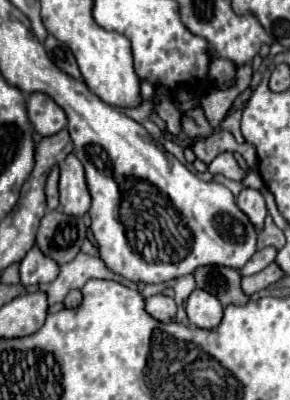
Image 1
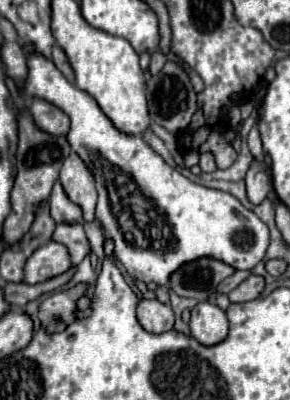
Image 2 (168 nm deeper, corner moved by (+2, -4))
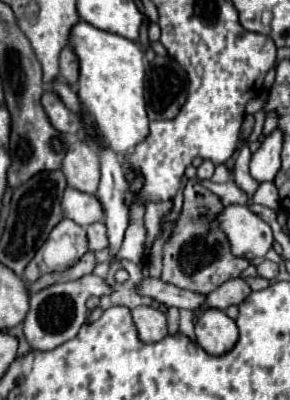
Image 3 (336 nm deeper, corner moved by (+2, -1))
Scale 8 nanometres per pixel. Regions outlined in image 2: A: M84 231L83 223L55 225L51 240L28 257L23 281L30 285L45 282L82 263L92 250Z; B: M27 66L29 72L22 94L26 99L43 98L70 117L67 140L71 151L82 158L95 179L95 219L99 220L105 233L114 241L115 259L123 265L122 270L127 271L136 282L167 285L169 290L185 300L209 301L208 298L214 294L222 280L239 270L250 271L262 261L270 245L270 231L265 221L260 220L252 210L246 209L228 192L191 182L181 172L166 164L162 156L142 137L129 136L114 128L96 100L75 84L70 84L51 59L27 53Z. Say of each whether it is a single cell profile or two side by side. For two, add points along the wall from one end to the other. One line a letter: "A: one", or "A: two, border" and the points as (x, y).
A: two, border (51, 239), (62, 243), (66, 247), (70, 261), (74, 265)
B: two, border (236, 270), (220, 259), (203, 255), (178, 267), (169, 276), (168, 285)

